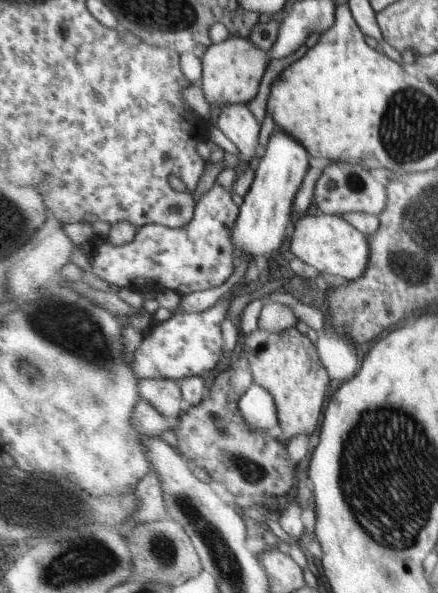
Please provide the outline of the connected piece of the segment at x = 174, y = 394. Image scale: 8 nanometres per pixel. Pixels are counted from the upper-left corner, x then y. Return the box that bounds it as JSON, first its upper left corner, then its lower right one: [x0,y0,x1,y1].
[139,379,185,418]

